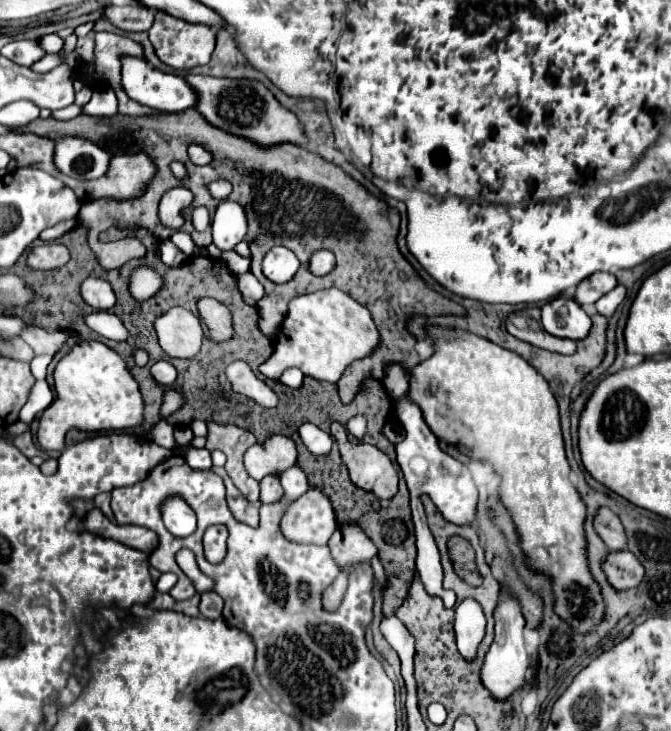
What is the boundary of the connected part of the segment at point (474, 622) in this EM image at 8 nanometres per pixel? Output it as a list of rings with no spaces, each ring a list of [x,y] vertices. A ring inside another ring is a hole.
[[[463,600],[455,608],[455,634],[463,658],[475,660],[477,648],[485,636],[485,614],[477,600]]]

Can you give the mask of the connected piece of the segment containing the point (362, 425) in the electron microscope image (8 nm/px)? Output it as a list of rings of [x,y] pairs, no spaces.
[[[363,416],[353,417],[348,421],[347,429],[350,434],[361,440],[366,433],[366,419]]]

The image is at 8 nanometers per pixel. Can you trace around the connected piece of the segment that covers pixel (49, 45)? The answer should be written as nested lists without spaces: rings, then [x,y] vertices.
[[[47,34],[41,38],[41,46],[45,48],[47,54],[53,54],[53,52],[59,52],[64,44],[64,40],[57,34]]]

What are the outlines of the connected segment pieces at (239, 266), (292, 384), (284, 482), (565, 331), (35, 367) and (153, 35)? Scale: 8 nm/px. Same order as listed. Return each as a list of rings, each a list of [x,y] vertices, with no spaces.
[[[223,252],[221,254],[221,260],[225,260],[227,264],[229,264],[229,268],[233,268],[233,272],[235,274],[241,274],[241,272],[247,272],[249,270],[249,266],[251,266],[251,260],[247,260],[247,258],[243,258],[243,256],[239,256],[237,252]]]
[[[287,368],[287,370],[281,374],[279,380],[281,380],[285,386],[289,386],[289,388],[299,388],[301,382],[303,382],[303,372],[297,370],[297,368]]]
[[[293,466],[293,468],[289,468],[287,472],[281,474],[281,486],[285,490],[285,500],[287,502],[295,500],[297,496],[301,496],[309,488],[306,475],[297,466]]]
[[[555,298],[547,302],[541,310],[543,328],[553,336],[583,340],[583,336],[587,336],[587,332],[591,330],[591,318],[575,300]]]
[[[35,356],[33,362],[31,362],[31,372],[37,380],[45,380],[45,374],[47,374],[47,366],[49,366],[51,358],[41,358],[41,356]]]
[[[157,12],[155,22],[149,30],[149,40],[151,40],[159,60],[177,70],[181,70],[181,68],[189,70],[189,68],[207,64],[211,60],[211,52],[215,48],[215,36],[217,36],[215,28],[205,26],[205,24],[191,24],[181,18],[169,16],[167,12]]]

